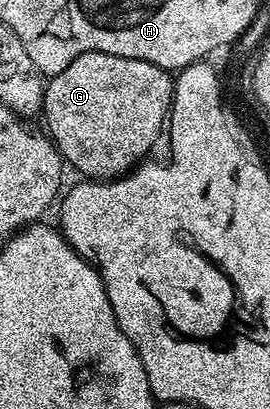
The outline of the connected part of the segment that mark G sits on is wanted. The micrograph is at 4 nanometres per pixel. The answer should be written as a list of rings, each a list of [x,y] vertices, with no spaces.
[[[83,52],[83,56],[75,56],[75,60],[71,60],[71,64],[67,64],[67,68],[63,68],[63,72],[52,75],[45,82],[45,99],[41,105],[43,111],[43,119],[45,118],[44,129],[47,131],[53,143],[56,144],[57,150],[61,153],[62,159],[66,163],[69,162],[75,169],[89,180],[108,180],[118,177],[138,165],[146,157],[145,154],[157,142],[157,137],[162,137],[163,131],[167,126],[169,117],[169,108],[173,105],[173,83],[174,75],[170,71],[159,68],[155,64],[151,64],[147,60],[135,60],[134,58],[124,58],[123,56],[111,56],[107,52]]]

